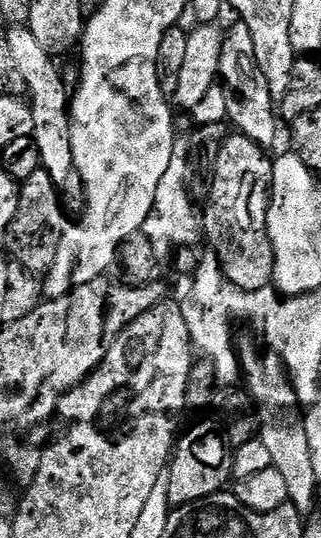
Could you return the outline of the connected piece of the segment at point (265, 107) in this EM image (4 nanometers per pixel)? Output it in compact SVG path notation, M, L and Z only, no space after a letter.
M242 21L236 22L236 27L229 30L223 37L221 49L220 67L218 78L221 87L228 91L226 118L233 124L238 134L249 137L264 149L271 149L275 143L275 134L281 128L281 119L277 114L276 100L271 97L271 90L267 84L267 73L259 64L259 52L255 50L253 33L249 25Z

